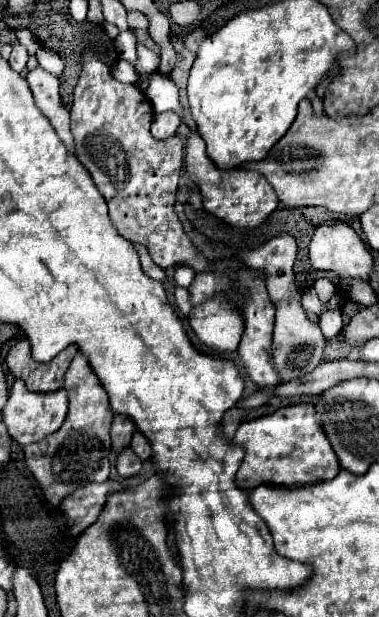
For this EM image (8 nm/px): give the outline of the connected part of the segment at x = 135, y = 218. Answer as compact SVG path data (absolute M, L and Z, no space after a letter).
M93 56L91 62L85 62L81 78L75 86L71 106L71 134L75 138L79 162L89 170L95 186L107 200L109 218L113 226L123 238L147 246L153 262L161 268L169 268L183 262L191 266L195 272L210 270L212 263L193 246L173 208L175 192L179 188L179 174L183 166L183 142L177 136L167 140L155 140L149 132L153 116L155 114L151 102L145 98L141 88L137 88L135 84L123 84L115 80L111 70Z

